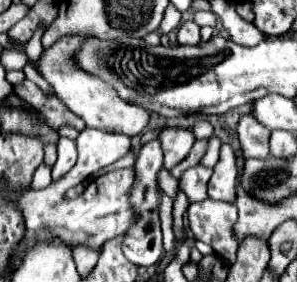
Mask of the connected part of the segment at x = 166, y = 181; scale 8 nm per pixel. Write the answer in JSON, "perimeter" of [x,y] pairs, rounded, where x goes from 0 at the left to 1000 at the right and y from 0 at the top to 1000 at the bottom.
{"perimeter":[[[552,592],[535,610],[535,660],[569,699],[582,709],[589,706],[599,674],[599,638],[582,631]]]}

